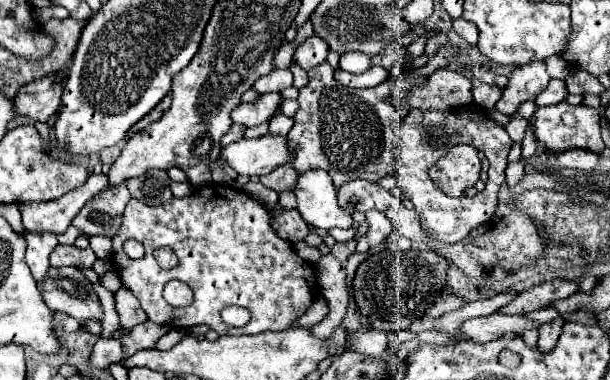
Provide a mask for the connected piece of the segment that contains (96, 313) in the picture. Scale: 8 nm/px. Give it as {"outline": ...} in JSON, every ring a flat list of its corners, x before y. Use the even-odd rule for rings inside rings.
{"outline":[[52,268,40,292,52,312,66,312,80,324,86,320,102,322,104,318,104,310,92,290,92,282,78,268]]}

